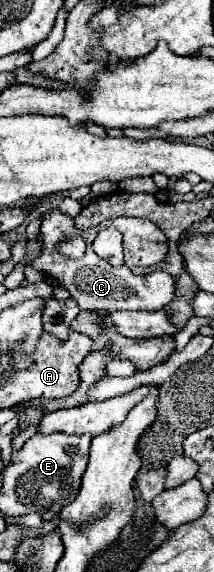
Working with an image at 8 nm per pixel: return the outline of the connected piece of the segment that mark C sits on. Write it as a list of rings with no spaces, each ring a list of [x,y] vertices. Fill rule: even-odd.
[[[58,209],[44,213],[42,231],[40,231],[44,249],[42,249],[40,257],[32,261],[32,265],[42,269],[46,275],[58,279],[62,285],[66,285],[70,295],[80,303],[80,309],[98,309],[98,311],[110,311],[110,313],[112,311],[160,311],[160,309],[164,309],[174,299],[176,279],[164,271],[154,271],[150,275],[134,275],[126,269],[126,265],[112,267],[110,263],[100,259],[92,249],[92,241],[98,235],[98,231],[100,231],[100,227],[88,229],[88,231],[76,229],[74,219],[60,213]],[[74,235],[82,235],[86,241],[84,263],[76,261],[76,259],[68,259],[66,255],[58,253],[58,243],[72,239]]]

